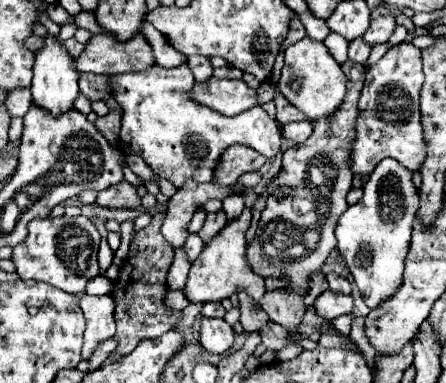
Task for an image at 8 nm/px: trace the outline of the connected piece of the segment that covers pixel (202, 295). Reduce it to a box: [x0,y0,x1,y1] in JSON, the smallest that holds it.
[184,208,266,308]

